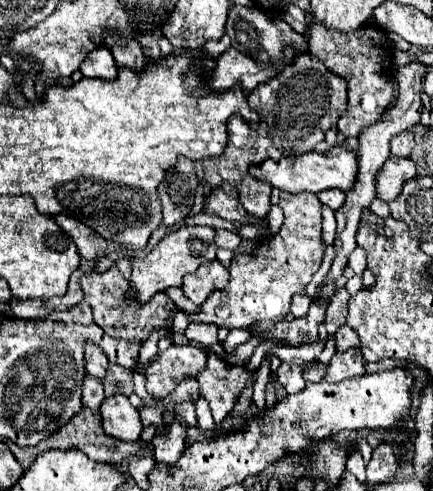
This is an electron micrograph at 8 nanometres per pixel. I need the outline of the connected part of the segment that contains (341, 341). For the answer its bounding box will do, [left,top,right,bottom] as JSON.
[335,324,361,352]

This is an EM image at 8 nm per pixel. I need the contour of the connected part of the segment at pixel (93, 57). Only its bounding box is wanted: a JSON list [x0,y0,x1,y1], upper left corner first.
[81,48,117,80]

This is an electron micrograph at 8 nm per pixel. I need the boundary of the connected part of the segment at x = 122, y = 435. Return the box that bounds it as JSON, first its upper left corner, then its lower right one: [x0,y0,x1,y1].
[101,394,143,442]

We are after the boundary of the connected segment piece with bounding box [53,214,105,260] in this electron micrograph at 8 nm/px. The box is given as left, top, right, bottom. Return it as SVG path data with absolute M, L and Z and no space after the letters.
M55 214L53 220L73 238L75 246L79 248L79 254L85 260L93 260L97 256L103 256L103 252L105 252L105 238L101 234L93 232L91 228L87 228L79 220L73 220L67 214Z

